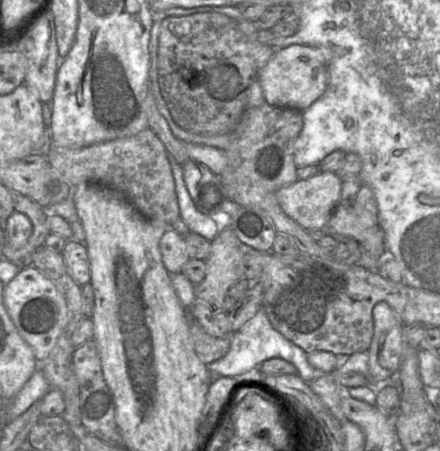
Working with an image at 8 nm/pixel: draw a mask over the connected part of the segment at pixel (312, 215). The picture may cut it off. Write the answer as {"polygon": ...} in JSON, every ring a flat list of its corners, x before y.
{"polygon":[[320,172,282,187,276,192,276,198,283,211,306,230,325,229,339,204,342,186,343,181,335,172]]}

